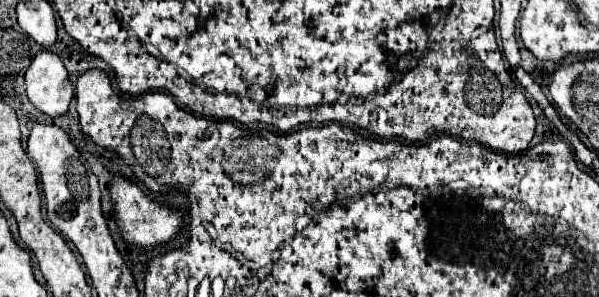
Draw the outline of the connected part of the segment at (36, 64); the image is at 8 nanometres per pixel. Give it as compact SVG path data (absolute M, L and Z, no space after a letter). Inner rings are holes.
M41 51L31 61L25 73L25 89L35 109L49 117L65 115L73 99L73 85L67 69L51 51Z

